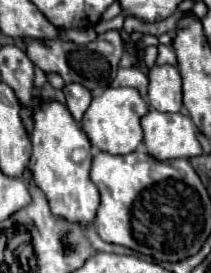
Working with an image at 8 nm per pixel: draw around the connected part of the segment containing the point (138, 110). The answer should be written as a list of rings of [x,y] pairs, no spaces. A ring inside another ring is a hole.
[[[106,88],[102,96],[92,100],[80,126],[86,132],[90,144],[96,146],[98,150],[108,152],[108,154],[130,154],[142,142],[140,118],[146,112],[148,108],[142,96],[134,88]]]

